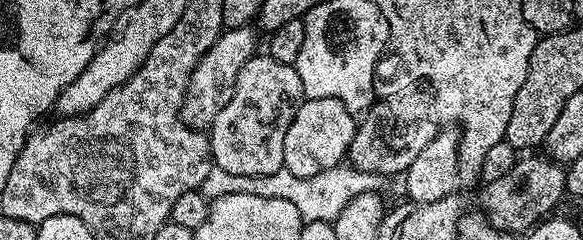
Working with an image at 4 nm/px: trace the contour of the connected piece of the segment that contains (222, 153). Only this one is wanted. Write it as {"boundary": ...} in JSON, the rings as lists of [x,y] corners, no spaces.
{"boundary":[[[267,55],[249,57],[238,71],[230,103],[221,107],[210,126],[215,168],[247,177],[274,175],[283,169],[286,131],[290,131],[296,108],[303,100],[302,79],[298,79],[295,65],[278,63]]]}

